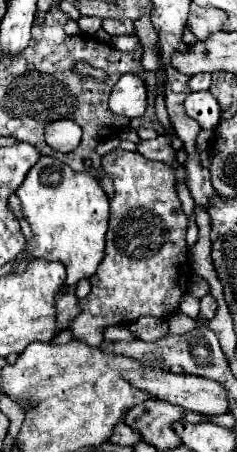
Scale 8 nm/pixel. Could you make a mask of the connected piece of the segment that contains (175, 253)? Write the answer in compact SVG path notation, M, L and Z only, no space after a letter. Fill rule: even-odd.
M116 149L102 157L104 171L114 179L114 197L110 199L110 227L106 233L106 255L98 265L94 277L90 277L92 291L86 299L80 299L80 315L70 323L74 339L80 339L88 345L102 343L102 329L108 325L128 327L142 315L152 315L166 319L178 311L182 295L188 291L190 281L190 263L188 263L188 245L186 245L186 227L188 219L182 211L174 171L164 163L146 161L138 151Z

